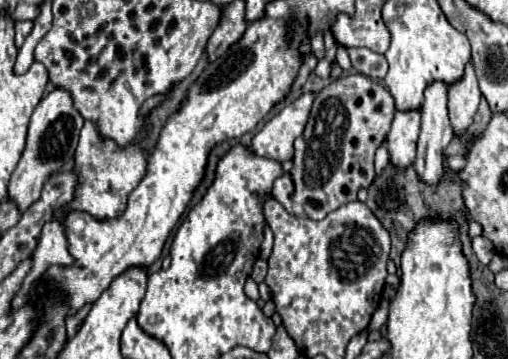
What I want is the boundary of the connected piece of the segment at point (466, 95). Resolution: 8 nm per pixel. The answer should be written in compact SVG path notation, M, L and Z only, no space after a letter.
M469 64L461 82L449 88L447 110L449 110L449 118L451 118L455 136L463 136L467 128L473 124L473 116L477 112L479 100L481 100L481 92L477 86L477 76L473 72L473 66Z

